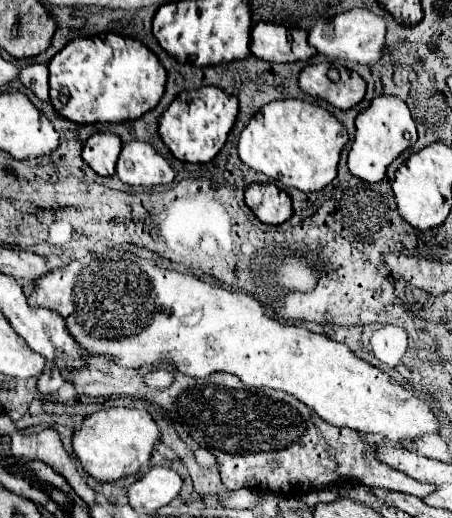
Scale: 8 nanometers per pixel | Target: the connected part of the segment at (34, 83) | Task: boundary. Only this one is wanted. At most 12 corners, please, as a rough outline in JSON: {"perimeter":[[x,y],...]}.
{"perimeter":[[28,64],[20,82],[48,100],[48,66]]}

